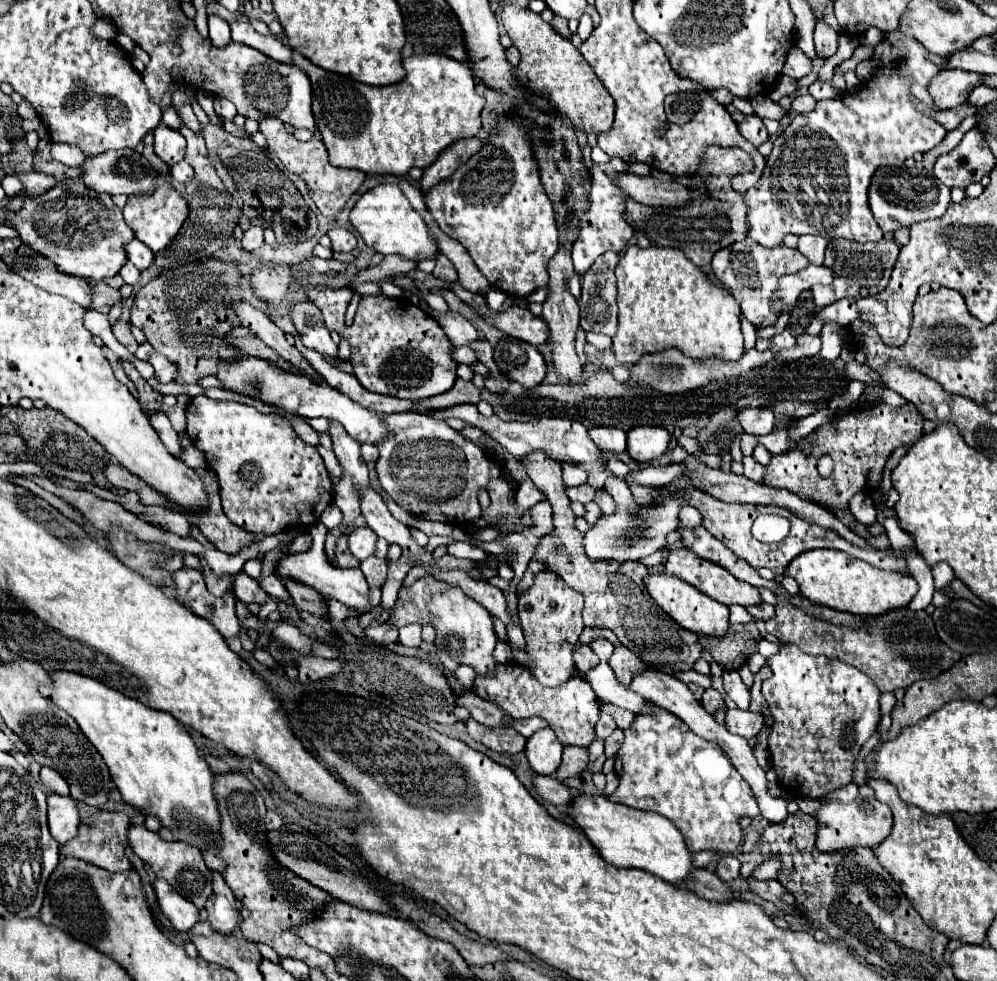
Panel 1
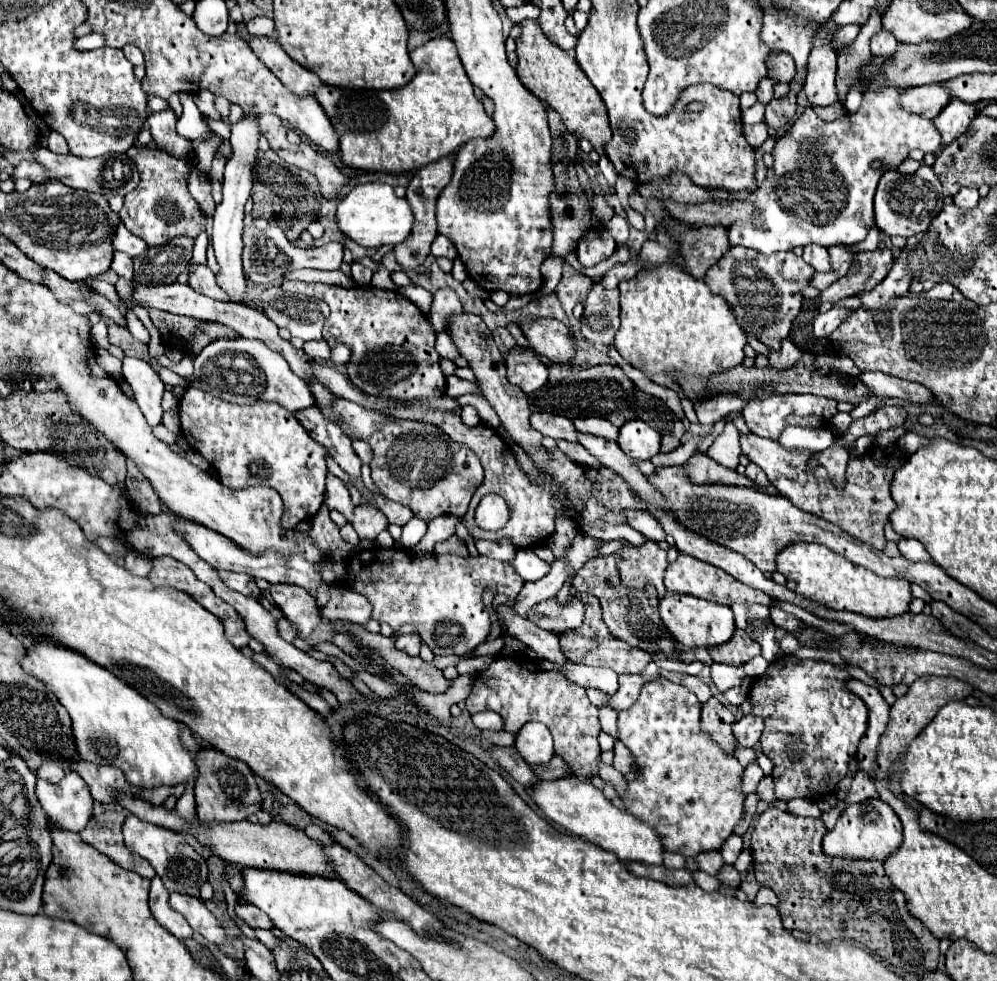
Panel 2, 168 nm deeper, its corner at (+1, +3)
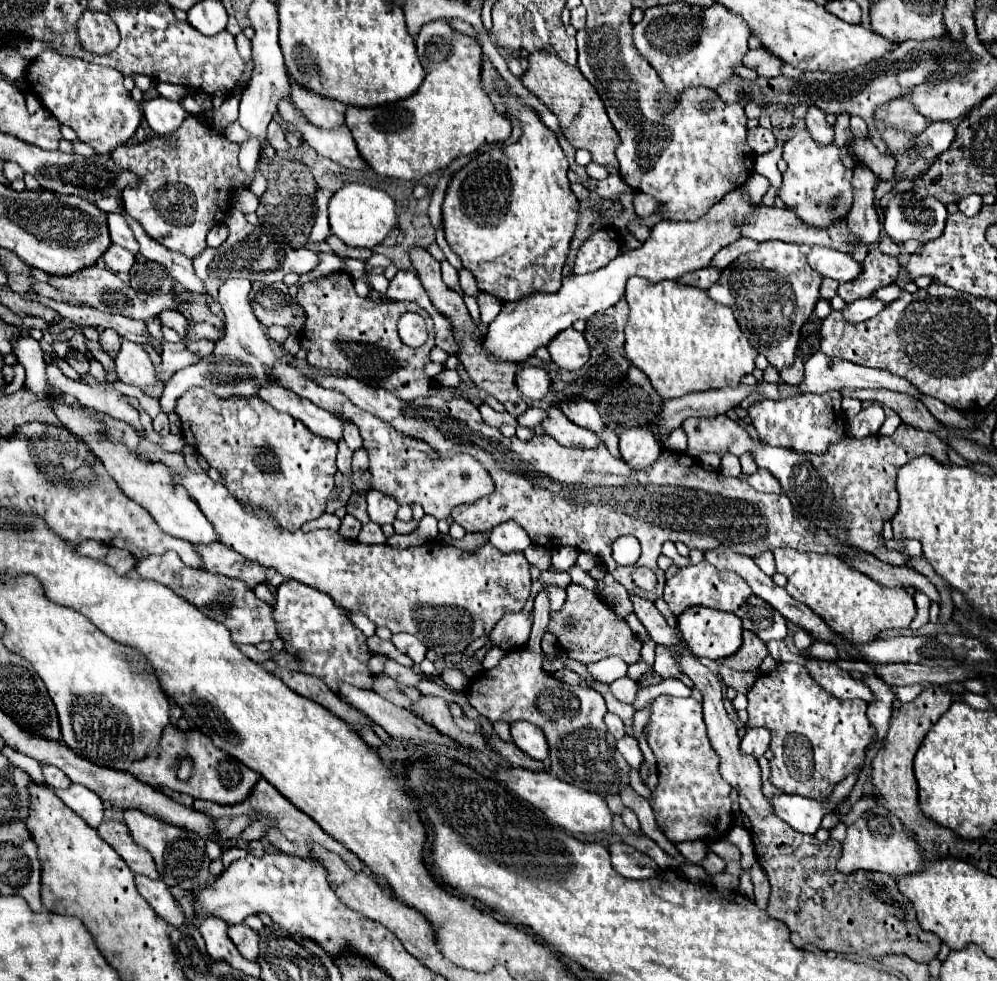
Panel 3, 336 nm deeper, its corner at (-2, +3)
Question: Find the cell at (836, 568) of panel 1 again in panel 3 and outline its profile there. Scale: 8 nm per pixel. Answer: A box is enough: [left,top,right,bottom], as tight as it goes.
[774,547,916,643]

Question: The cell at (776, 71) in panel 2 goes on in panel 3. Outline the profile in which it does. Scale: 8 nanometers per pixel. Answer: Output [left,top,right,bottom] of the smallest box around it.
[744,47,786,79]

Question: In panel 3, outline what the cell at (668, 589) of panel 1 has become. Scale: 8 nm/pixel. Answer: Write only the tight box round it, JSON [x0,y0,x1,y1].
[678,607,742,659]

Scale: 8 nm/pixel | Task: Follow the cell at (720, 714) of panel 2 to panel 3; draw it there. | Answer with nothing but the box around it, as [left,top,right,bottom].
[630,595,942,963]

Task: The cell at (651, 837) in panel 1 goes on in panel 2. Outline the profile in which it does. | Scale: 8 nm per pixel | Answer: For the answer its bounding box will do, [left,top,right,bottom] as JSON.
[531,775,663,865]

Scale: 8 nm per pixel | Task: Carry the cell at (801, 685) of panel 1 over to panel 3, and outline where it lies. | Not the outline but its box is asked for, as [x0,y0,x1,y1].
[748,663,874,799]

